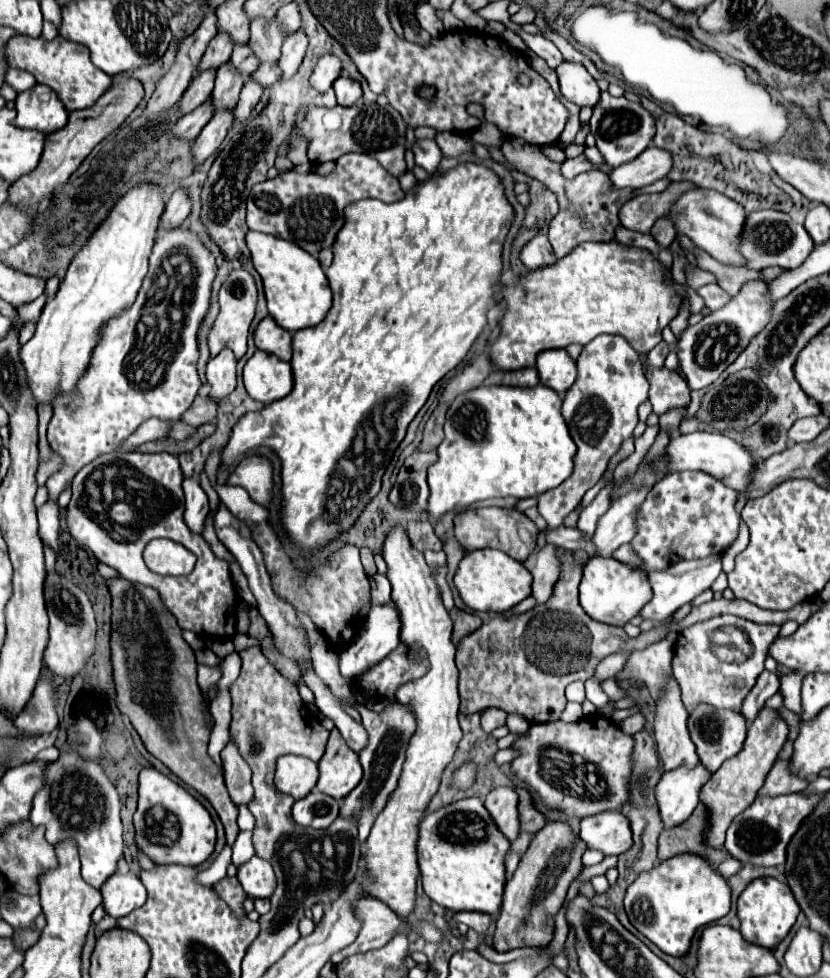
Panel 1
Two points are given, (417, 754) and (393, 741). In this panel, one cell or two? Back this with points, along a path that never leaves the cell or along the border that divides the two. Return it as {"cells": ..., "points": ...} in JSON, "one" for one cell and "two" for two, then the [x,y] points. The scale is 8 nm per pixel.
{"cells":"two","points":[[396,788],[404,761],[406,760],[406,751],[408,750],[410,739],[412,739],[417,729],[416,714],[412,707]]}

